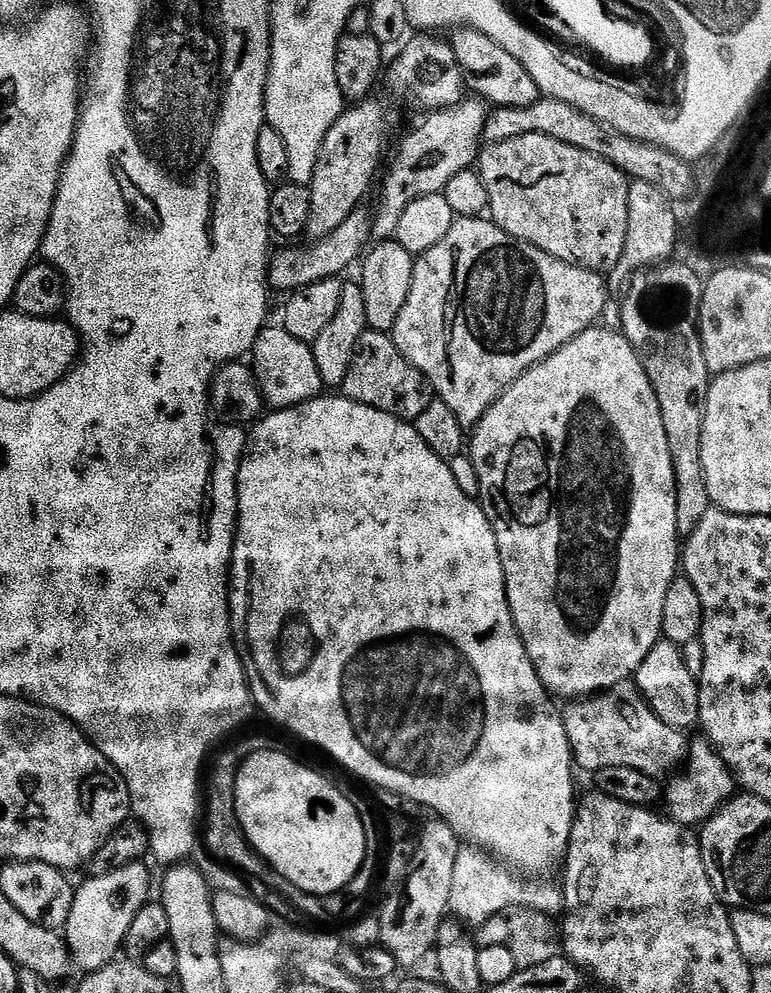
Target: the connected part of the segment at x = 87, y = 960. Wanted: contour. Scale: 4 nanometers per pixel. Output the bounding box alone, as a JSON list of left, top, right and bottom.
[62,862,154,970]

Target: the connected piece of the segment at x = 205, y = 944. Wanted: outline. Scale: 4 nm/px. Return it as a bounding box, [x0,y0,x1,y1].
[158,864,222,977]

